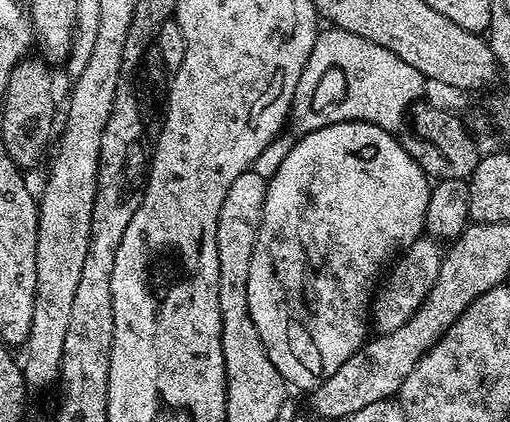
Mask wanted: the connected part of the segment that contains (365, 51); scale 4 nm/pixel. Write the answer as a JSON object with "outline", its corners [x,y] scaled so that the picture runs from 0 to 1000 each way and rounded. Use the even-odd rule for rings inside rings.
{"outline":[[[633,69],[618,92],[614,126],[606,126],[606,145],[598,145],[590,192],[582,192],[567,291],[586,308],[588,322],[604,320],[608,310],[629,306],[637,296],[661,296],[676,287],[716,287],[775,315],[784,308],[806,249],[825,235],[829,204],[833,204],[829,178],[818,173],[810,154],[786,145],[778,126],[763,126],[763,116],[747,116],[747,107],[731,107],[731,97],[716,97],[716,88],[700,88],[682,73]],[[625,213],[649,213],[649,218],[643,225],[625,225],[618,235],[618,223]]]}

